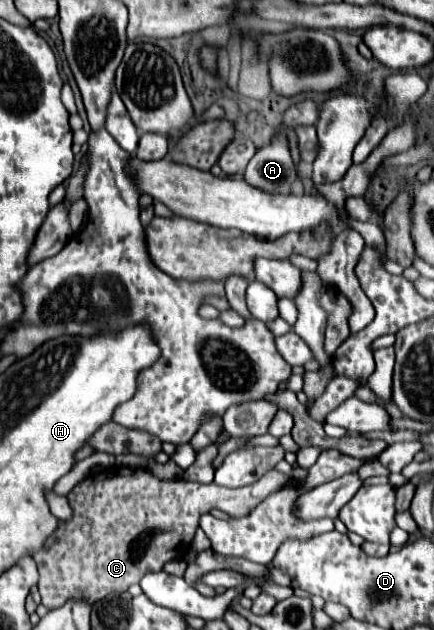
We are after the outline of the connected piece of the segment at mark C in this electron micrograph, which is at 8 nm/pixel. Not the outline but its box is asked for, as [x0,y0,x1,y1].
[31,467,293,609]

